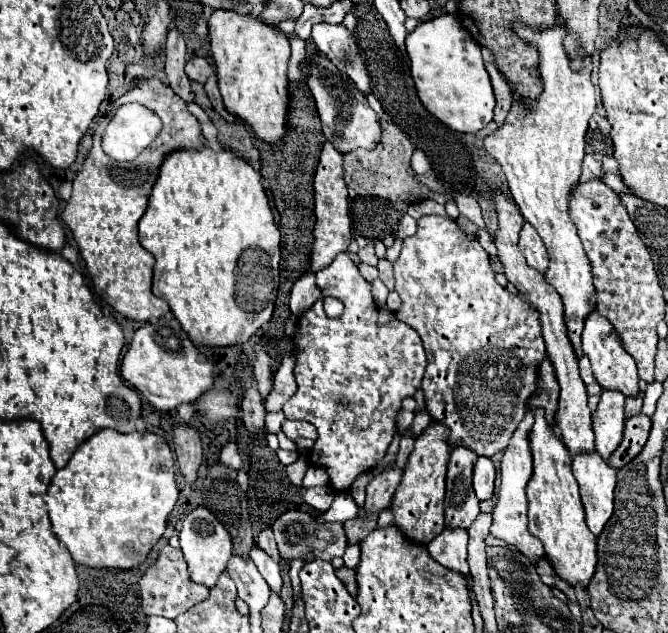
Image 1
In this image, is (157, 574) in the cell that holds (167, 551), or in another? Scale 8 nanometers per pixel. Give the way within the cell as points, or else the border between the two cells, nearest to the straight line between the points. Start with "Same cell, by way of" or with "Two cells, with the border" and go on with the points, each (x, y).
Same cell, by way of (162, 563)

